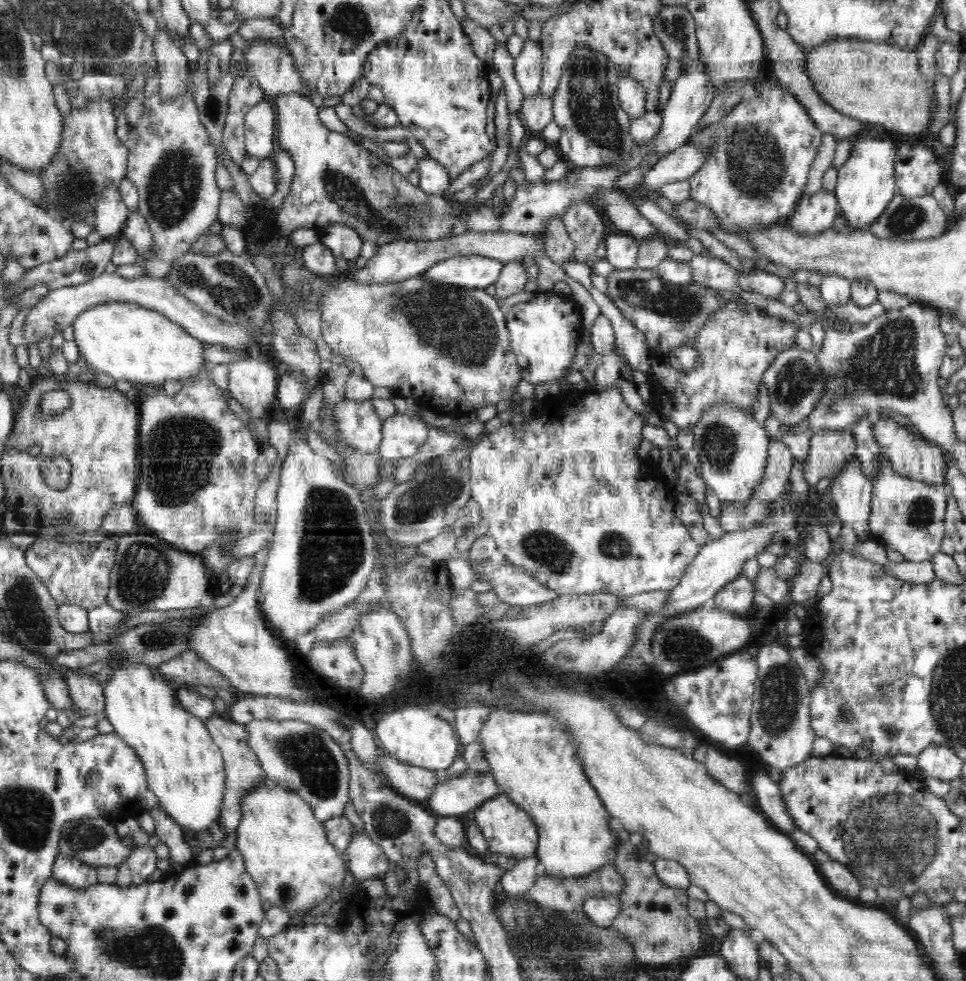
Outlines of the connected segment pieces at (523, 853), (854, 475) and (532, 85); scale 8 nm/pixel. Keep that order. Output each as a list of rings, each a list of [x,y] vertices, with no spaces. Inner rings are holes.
[[[498,794],[474,811],[475,823],[488,841],[488,852],[510,858],[534,856],[538,846],[538,829],[533,817],[522,811],[506,794]]]
[[[855,454],[846,463],[846,466],[842,467],[842,470],[835,474],[830,485],[830,490],[834,504],[836,505],[837,516],[842,520],[843,524],[849,525],[856,532],[860,541],[868,540],[873,484],[866,477],[866,473],[862,471],[862,465],[860,465],[860,461],[858,461],[858,457]]]
[[[525,40],[522,52],[515,58],[516,81],[525,98],[540,95],[542,86],[543,51],[539,42]]]

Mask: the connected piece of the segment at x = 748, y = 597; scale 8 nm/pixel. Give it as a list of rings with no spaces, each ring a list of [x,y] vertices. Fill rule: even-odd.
[[[743,575],[731,581],[714,596],[710,605],[729,613],[748,612],[754,604],[755,586]]]

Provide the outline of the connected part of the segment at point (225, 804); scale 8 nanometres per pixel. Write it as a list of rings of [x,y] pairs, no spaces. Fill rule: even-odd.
[[[216,714],[210,716],[208,720],[204,720],[204,725],[206,725],[206,729],[210,731],[210,736],[213,738],[213,741],[221,750],[225,762],[226,778],[224,800],[222,800],[219,822],[221,822],[223,834],[227,836],[237,830],[240,820],[242,820],[244,796],[246,796],[250,790],[258,788],[258,786],[270,785],[273,784],[273,782],[264,772],[260,761],[258,761],[258,757],[256,757],[256,754],[254,754],[254,751],[252,751],[250,745],[248,745],[248,729],[246,729],[245,725],[224,719]]]

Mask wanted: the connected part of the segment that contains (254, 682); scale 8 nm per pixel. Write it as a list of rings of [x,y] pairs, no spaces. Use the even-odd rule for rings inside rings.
[[[265,550],[254,556],[254,573],[248,578],[249,582],[244,587],[244,592],[232,604],[214,610],[206,614],[204,620],[196,620],[196,624],[192,624],[192,632],[188,636],[190,649],[196,651],[214,671],[226,677],[231,686],[242,692],[277,696],[292,702],[312,703],[314,694],[305,685],[298,683],[297,672],[292,662],[280,646],[279,639],[267,628],[260,610],[260,601],[263,600],[260,567],[265,566],[265,556]]]

